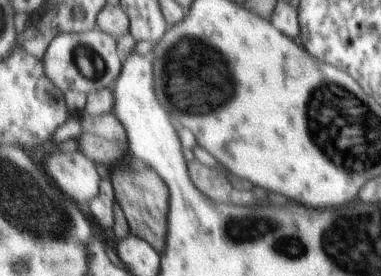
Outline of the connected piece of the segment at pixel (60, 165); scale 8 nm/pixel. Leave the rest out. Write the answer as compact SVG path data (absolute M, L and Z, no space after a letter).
M77 149L52 151L51 154L45 156L49 156L44 168L49 178L66 194L68 200L76 202L81 208L88 209L91 201L100 193L101 176L97 172L95 163Z

